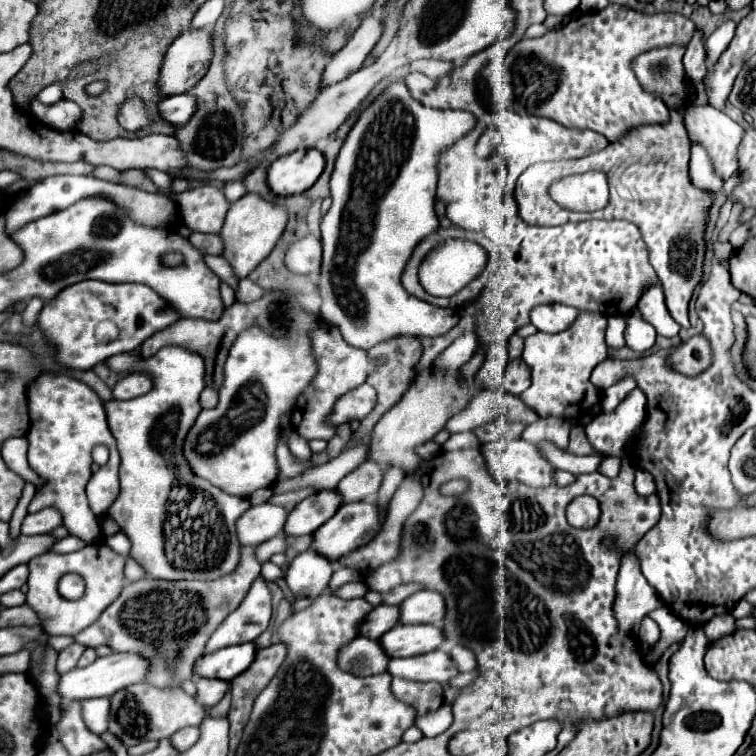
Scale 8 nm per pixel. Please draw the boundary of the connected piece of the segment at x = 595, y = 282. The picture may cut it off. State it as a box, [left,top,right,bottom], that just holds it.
[459,182,659,382]

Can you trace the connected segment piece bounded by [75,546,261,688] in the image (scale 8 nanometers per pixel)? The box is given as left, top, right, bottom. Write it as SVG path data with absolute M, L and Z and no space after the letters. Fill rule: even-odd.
M245 546L239 568L231 576L215 582L167 582L143 578L127 584L99 620L75 636L75 642L85 648L109 646L113 652L141 654L149 662L149 672L145 676L147 684L155 688L179 688L185 680L195 678L195 662L203 656L211 632L215 632L227 614L241 604L251 580L261 572L255 550L257 546Z

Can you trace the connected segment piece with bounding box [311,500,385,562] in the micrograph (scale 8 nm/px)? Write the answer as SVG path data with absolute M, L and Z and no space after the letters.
M351 502L351 504L343 504L337 514L327 520L319 530L315 530L313 534L313 550L317 550L319 554L331 558L331 562L337 562L341 556L345 556L347 552L367 544L369 540L373 540L373 536L379 532L381 524L385 520L385 510L379 508L375 502Z

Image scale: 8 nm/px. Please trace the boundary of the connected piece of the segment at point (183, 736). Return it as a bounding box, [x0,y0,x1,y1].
[171,726,199,752]

